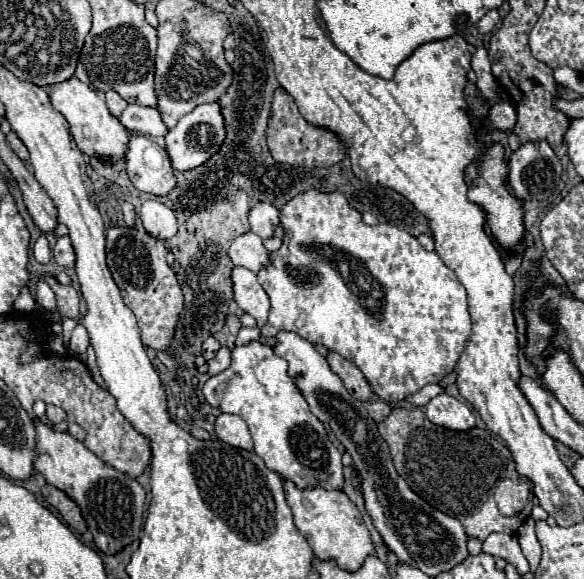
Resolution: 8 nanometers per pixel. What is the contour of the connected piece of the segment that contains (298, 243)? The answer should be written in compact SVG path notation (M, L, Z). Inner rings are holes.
M307 190L301 192L299 196L291 198L287 204L283 204L281 208L281 226L283 226L283 244L279 250L269 252L269 264L263 266L257 274L259 284L265 288L265 292L269 294L271 300L271 314L269 314L269 322L265 324L265 328L261 328L261 334L267 336L275 336L279 330L291 330L297 332L299 336L307 338L311 344L323 344L327 350L333 350L337 354L341 354L345 360L353 362L363 376L369 380L373 392L391 404L397 404L401 400L405 400L407 396L415 394L417 390L421 390L427 384L433 382L441 382L441 378L449 372L453 372L455 368L455 352L457 358L461 356L463 348L467 346L467 340L471 336L471 316L467 312L467 294L463 284L457 280L455 272L449 270L443 260L439 258L437 252L427 252L417 240L415 236L403 232L397 226L391 224L377 224L377 226L367 226L361 220L361 214L347 202L347 198L341 192L319 192L319 190ZM347 264L347 274L339 272L339 266Z

